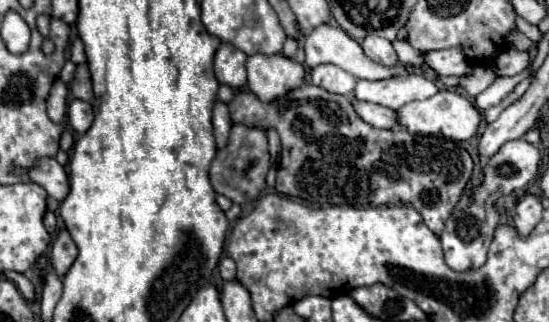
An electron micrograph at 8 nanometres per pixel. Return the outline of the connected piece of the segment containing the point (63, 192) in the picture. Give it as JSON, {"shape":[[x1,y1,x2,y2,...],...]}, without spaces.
{"shape":[[43,157,39,159,29,171,29,179,37,185,41,185,51,197,57,201,63,201,69,193,69,175,63,165,57,163,55,157]]}

